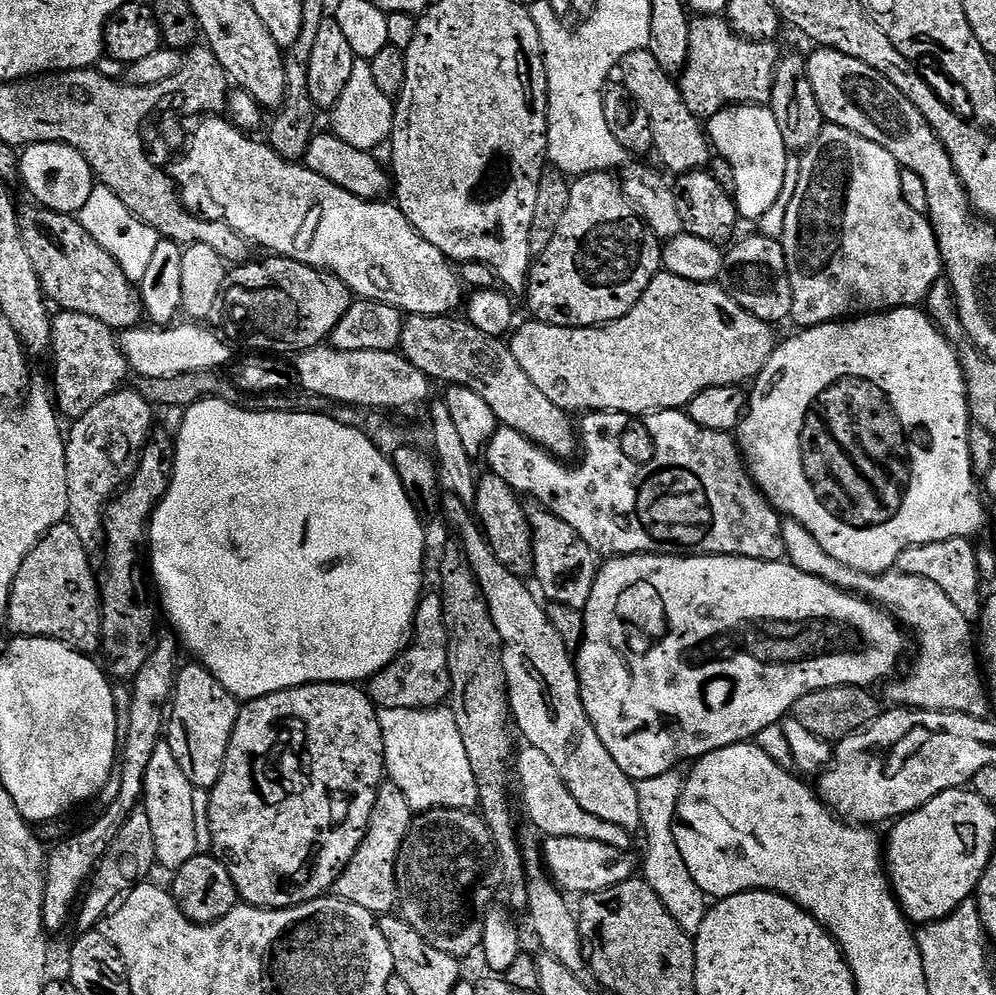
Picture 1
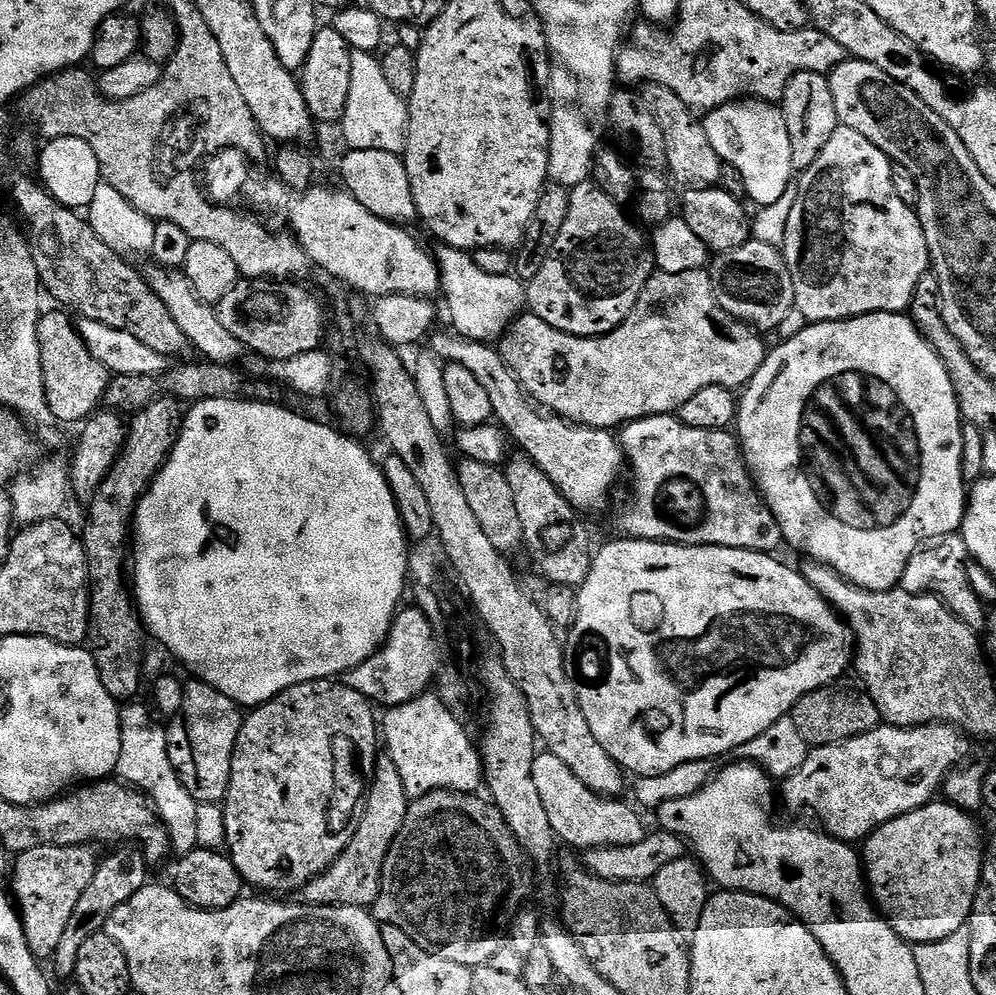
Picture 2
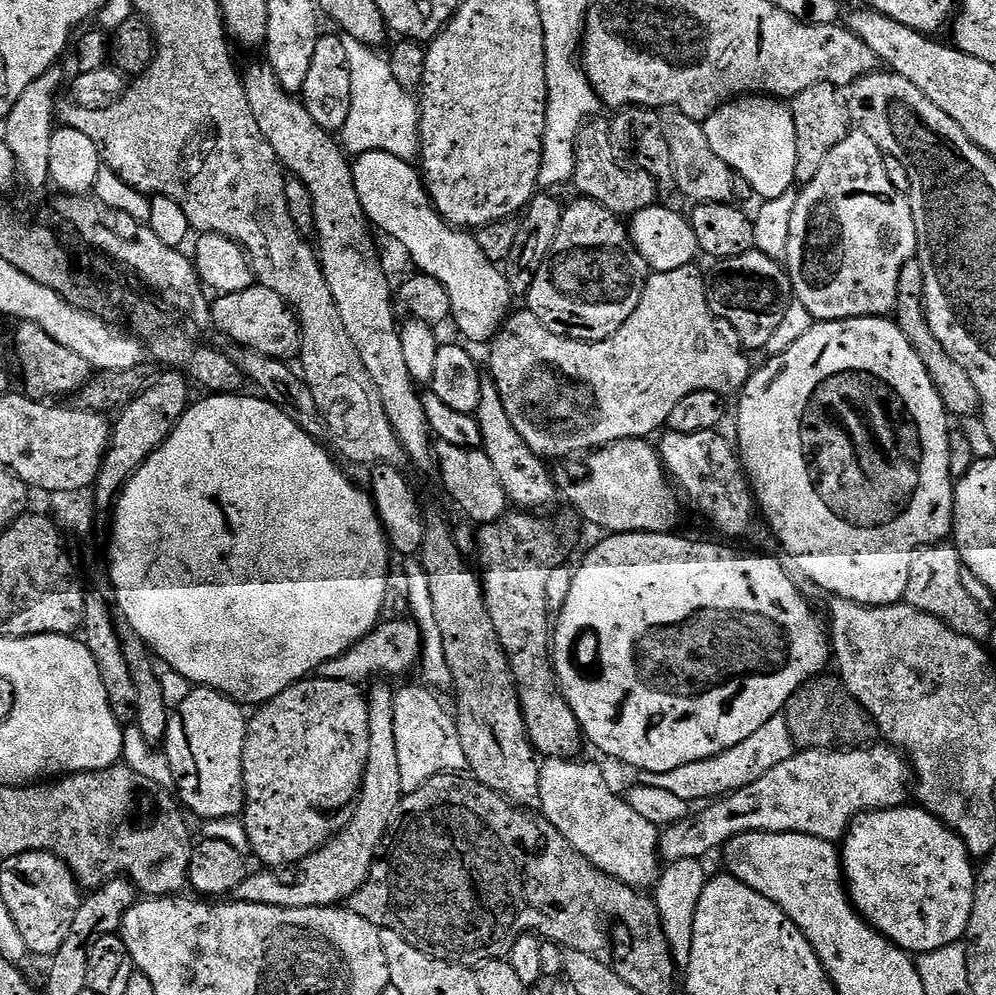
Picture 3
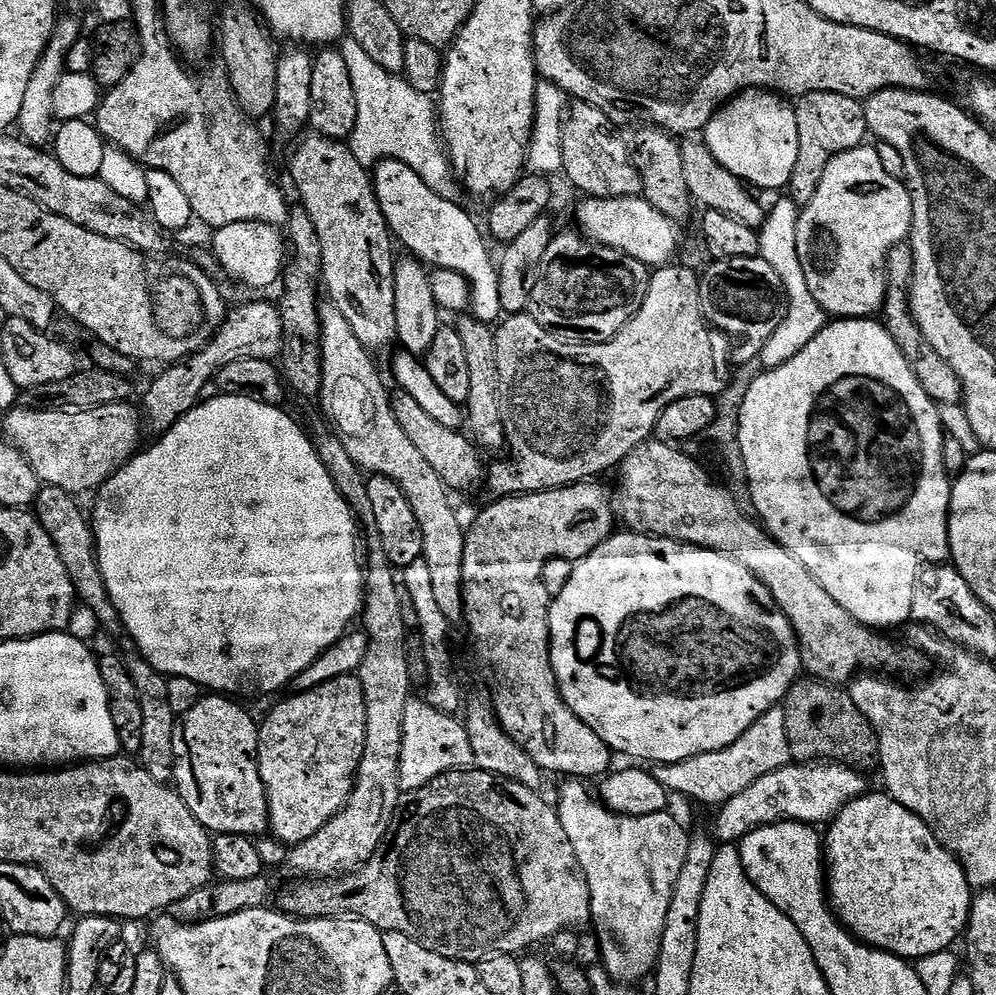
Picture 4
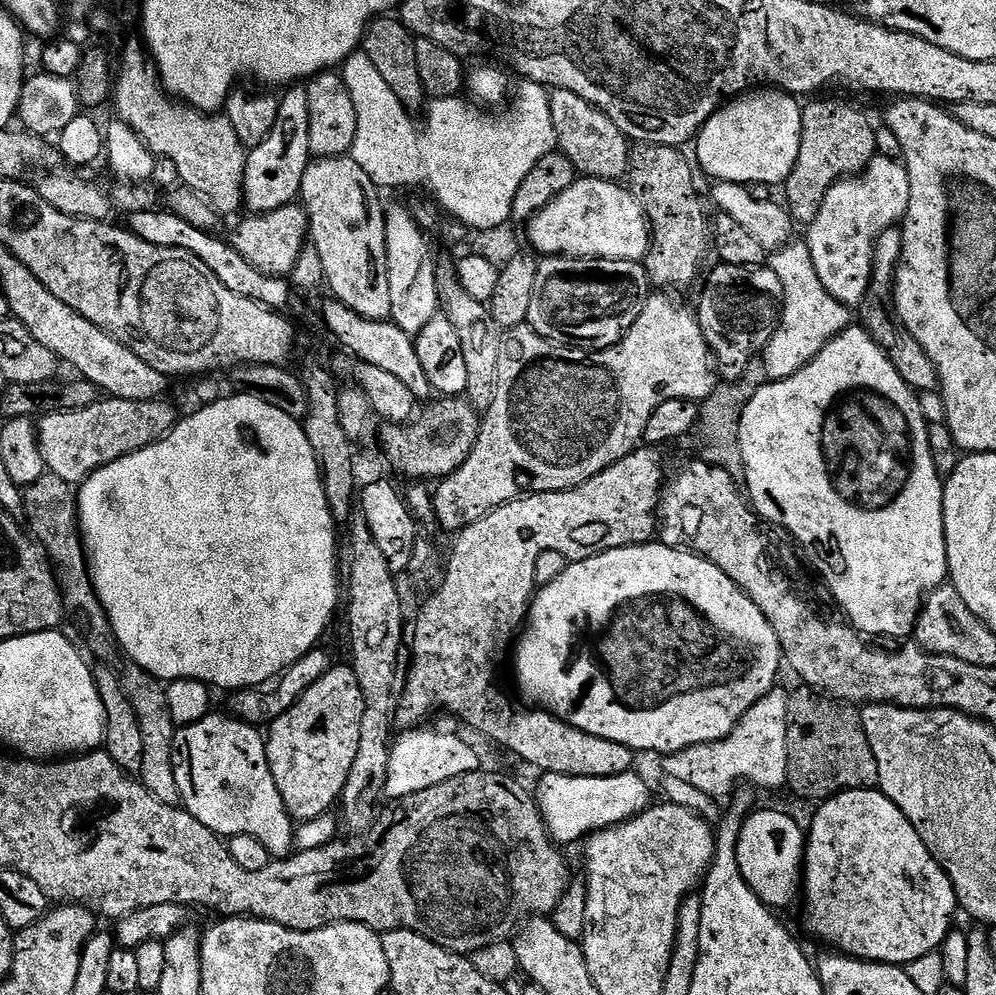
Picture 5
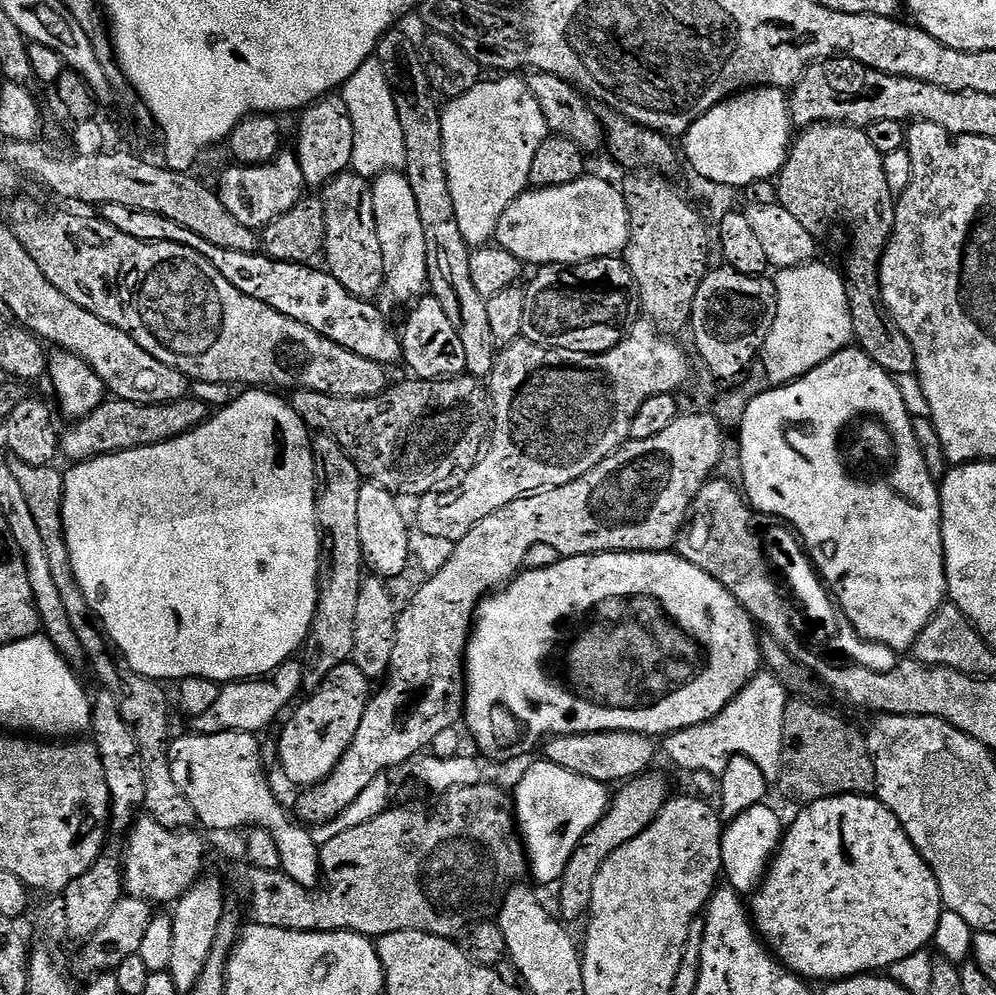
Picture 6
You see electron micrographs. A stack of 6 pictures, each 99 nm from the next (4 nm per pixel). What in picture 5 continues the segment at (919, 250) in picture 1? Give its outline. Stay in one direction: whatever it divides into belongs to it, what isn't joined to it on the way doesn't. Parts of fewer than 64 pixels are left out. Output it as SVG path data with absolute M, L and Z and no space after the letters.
M876 155L863 172L837 182L826 194L822 206L812 223L807 225L806 243L810 250L810 258L814 258L814 270L818 270L818 278L822 286L838 302L849 306L859 306L864 300L866 290L872 277L872 255L876 249L876 240L888 228L895 228L903 221L906 210L910 206L910 178L900 160L891 160Z

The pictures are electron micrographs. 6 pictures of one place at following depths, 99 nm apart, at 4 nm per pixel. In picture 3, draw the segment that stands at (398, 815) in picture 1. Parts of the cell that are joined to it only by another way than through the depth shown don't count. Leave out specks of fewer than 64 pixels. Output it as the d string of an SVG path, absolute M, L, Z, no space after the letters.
M373 683L366 692L370 714L370 754L366 758L364 784L360 788L352 821L323 848L302 858L297 864L260 870L264 872L249 871L242 886L235 890L235 903L275 908L331 908L343 905L368 881L372 866L378 860L376 851L392 819L397 819L400 801L405 795L402 790L402 766L398 762L398 741L394 738L396 692L384 684L387 683Z

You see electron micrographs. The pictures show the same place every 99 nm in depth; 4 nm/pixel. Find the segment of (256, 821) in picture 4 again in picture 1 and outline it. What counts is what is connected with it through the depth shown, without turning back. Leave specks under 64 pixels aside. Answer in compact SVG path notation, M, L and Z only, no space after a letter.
M199 662L185 663L176 674L176 690L170 703L172 715L166 720L166 742L182 766L182 774L190 778L193 788L210 790L222 774L226 750L234 734L242 704L223 688Z

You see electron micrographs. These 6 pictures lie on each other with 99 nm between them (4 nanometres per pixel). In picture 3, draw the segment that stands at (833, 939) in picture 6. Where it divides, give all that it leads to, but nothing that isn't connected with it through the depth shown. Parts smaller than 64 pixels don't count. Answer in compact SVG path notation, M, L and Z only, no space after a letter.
M908 807L857 816L842 841L842 863L853 908L891 944L919 954L965 939L978 872L957 832L924 808Z

